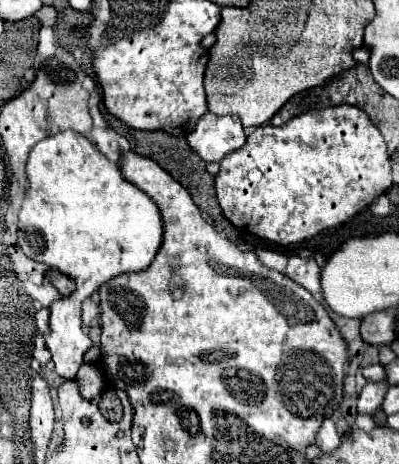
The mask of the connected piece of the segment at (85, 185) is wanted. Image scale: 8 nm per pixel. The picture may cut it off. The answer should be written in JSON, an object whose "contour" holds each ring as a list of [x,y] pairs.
{"contour":[[[62,131],[38,141],[30,151],[26,175],[28,189],[18,215],[18,245],[32,261],[40,261],[50,269],[62,271],[76,283],[76,291],[72,295],[60,297],[50,305],[50,331],[44,335],[56,373],[60,377],[74,379],[84,363],[84,353],[92,347],[90,337],[82,331],[82,321],[74,321],[74,311],[80,311],[82,301],[108,279],[130,271],[144,271],[150,265],[162,245],[162,217],[156,203],[122,177],[118,163],[108,161],[94,143],[76,131]]]}

